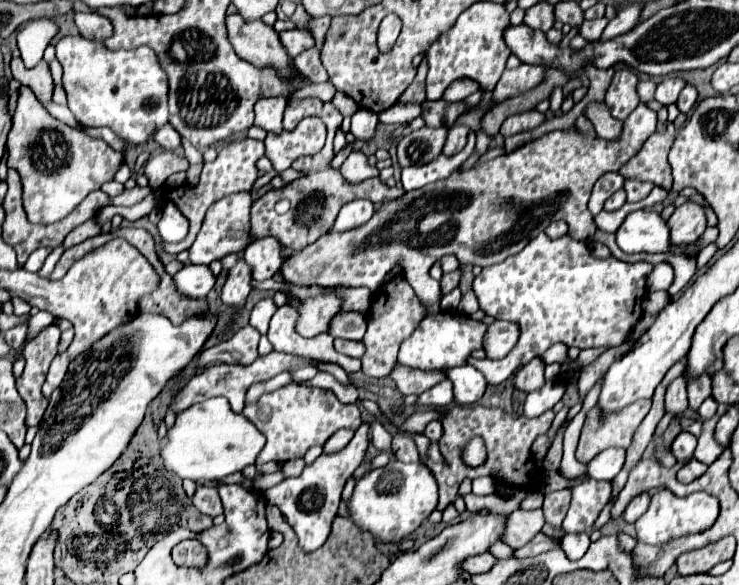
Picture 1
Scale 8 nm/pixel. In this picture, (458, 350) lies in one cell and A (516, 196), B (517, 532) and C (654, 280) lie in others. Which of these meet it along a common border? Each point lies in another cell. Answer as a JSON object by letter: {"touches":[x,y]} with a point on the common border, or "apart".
{"A":{"touches":[434,313]},"B":"apart","C":"apart"}

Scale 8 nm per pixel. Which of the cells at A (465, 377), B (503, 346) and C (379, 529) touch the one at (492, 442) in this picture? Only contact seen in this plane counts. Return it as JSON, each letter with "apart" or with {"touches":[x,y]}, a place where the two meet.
{"A":{"touches":[464,405]},"B":"apart","C":{"touches":[437,485]}}

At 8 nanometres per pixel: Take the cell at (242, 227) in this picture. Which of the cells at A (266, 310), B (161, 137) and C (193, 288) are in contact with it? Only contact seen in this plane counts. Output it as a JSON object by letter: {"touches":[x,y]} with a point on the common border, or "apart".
{"A":"apart","B":"apart","C":{"touches":[198,264]}}

